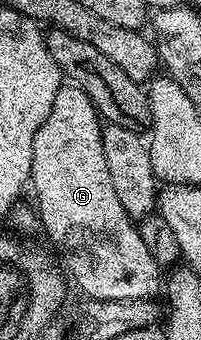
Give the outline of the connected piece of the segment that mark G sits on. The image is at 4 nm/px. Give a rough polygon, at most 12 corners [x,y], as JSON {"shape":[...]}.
{"shape":[[62,87],[30,189],[85,298],[146,301],[162,267],[118,203],[102,118]]}

